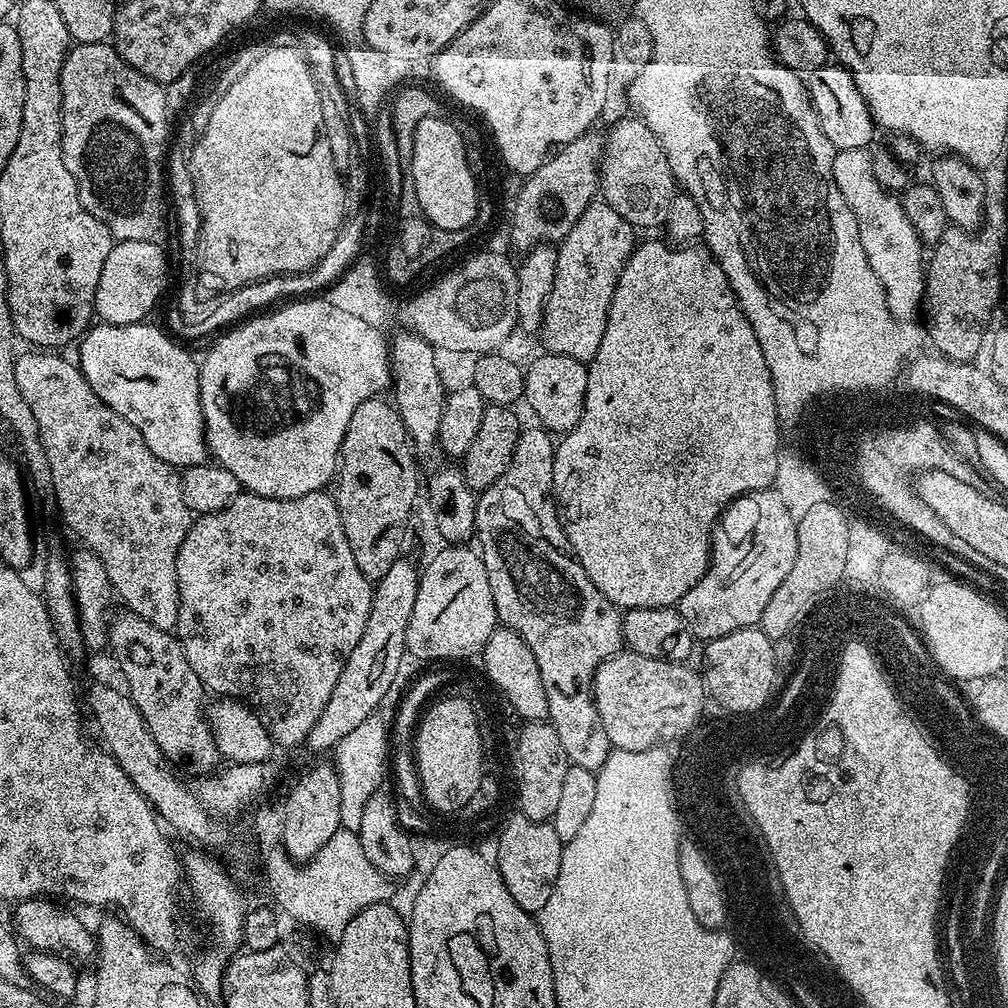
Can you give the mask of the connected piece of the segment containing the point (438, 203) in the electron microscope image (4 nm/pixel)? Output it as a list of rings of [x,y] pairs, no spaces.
[[[437,114],[417,122],[412,142],[414,188],[424,216],[434,228],[458,231],[475,222],[479,200],[478,182],[468,165],[466,136],[442,117]]]

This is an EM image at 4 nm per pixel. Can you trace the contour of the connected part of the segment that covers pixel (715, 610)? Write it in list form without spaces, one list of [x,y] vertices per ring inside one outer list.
[[[759,488],[756,492],[747,492],[745,496],[740,496],[738,499],[733,500],[720,513],[720,519],[716,521],[716,526],[712,529],[710,537],[710,559],[706,574],[702,574],[700,581],[680,599],[678,605],[680,616],[688,623],[688,628],[692,631],[693,637],[697,641],[709,642],[714,638],[722,638],[726,634],[734,634],[734,630],[755,628],[759,625],[762,618],[762,610],[766,610],[766,605],[770,603],[770,598],[774,598],[778,586],[782,586],[782,581],[786,579],[786,574],[790,574],[790,570],[794,567],[794,558],[798,558],[798,530],[796,529],[796,522],[796,519],[790,516],[790,511],[786,510],[786,505],[782,502],[782,498],[772,488]]]

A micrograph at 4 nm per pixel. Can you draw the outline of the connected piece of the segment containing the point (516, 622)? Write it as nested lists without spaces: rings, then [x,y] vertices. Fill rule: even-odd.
[[[525,427],[521,431],[514,446],[512,465],[504,471],[502,478],[498,478],[498,482],[479,493],[474,536],[477,541],[480,539],[478,551],[488,571],[499,623],[513,628],[526,642],[526,646],[530,646],[538,662],[538,674],[542,674],[542,686],[546,686],[548,720],[554,730],[558,730],[558,738],[562,738],[562,750],[566,750],[569,764],[599,773],[614,749],[596,709],[592,681],[596,678],[600,664],[625,647],[624,622],[621,609],[610,603],[602,590],[590,582],[586,570],[582,570],[575,556],[564,560],[564,554],[556,552],[552,544],[544,544],[544,540],[532,540],[532,536],[536,536],[536,532],[532,532],[532,524],[548,524],[548,516],[536,516],[536,508],[530,508],[525,503],[524,492],[553,494],[554,490],[536,490],[536,464],[542,464],[542,470],[552,470],[556,457],[553,437],[543,427],[535,427]]]

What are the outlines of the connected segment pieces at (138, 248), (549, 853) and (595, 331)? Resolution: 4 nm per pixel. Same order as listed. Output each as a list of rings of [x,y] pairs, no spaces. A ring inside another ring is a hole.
[[[155,239],[121,240],[113,243],[110,258],[106,258],[106,266],[102,268],[102,278],[98,278],[96,291],[95,315],[106,324],[139,324],[147,321],[148,316],[156,308],[164,287],[168,284],[168,256],[156,245]]]
[[[512,820],[511,827],[504,833],[501,845],[501,864],[503,865],[502,882],[506,882],[506,890],[510,890],[510,898],[522,906],[522,910],[538,914],[546,902],[550,902],[550,894],[558,882],[558,870],[562,862],[564,844],[558,838],[551,823],[539,825],[528,824],[526,820]]]
[[[593,202],[589,204],[588,208],[578,218],[578,222],[574,222],[572,229],[567,232],[563,240],[559,241],[556,248],[556,269],[554,270],[554,286],[550,290],[548,300],[544,304],[544,317],[540,323],[540,331],[538,333],[539,339],[544,339],[545,349],[548,352],[557,352],[563,356],[569,356],[575,360],[589,361],[593,356],[598,354],[598,346],[602,346],[602,334],[606,334],[606,322],[608,321],[608,315],[610,314],[610,306],[612,305],[612,299],[614,298],[614,290],[616,289],[616,283],[618,278],[622,274],[622,270],[626,266],[626,262],[632,257],[632,250],[634,247],[634,229],[630,222],[626,222],[626,218],[622,218],[622,214],[618,214],[618,210],[611,208],[609,204],[603,202]]]

